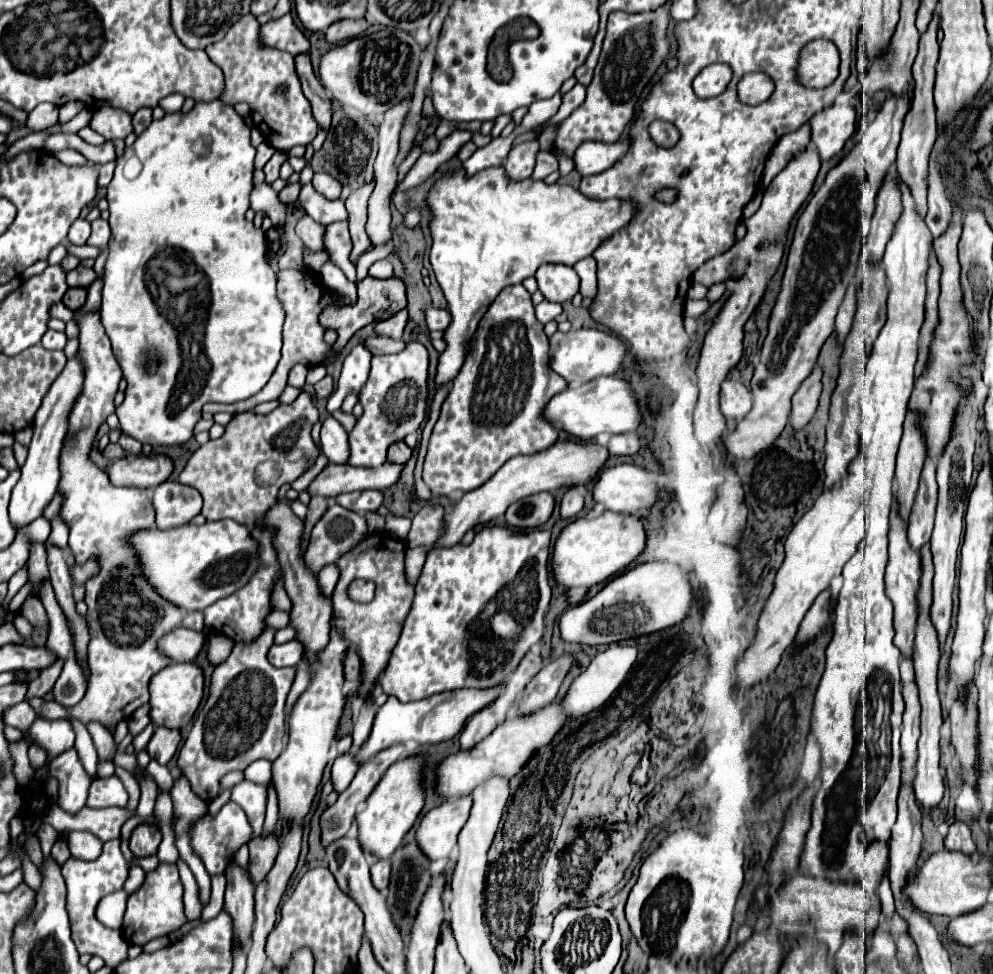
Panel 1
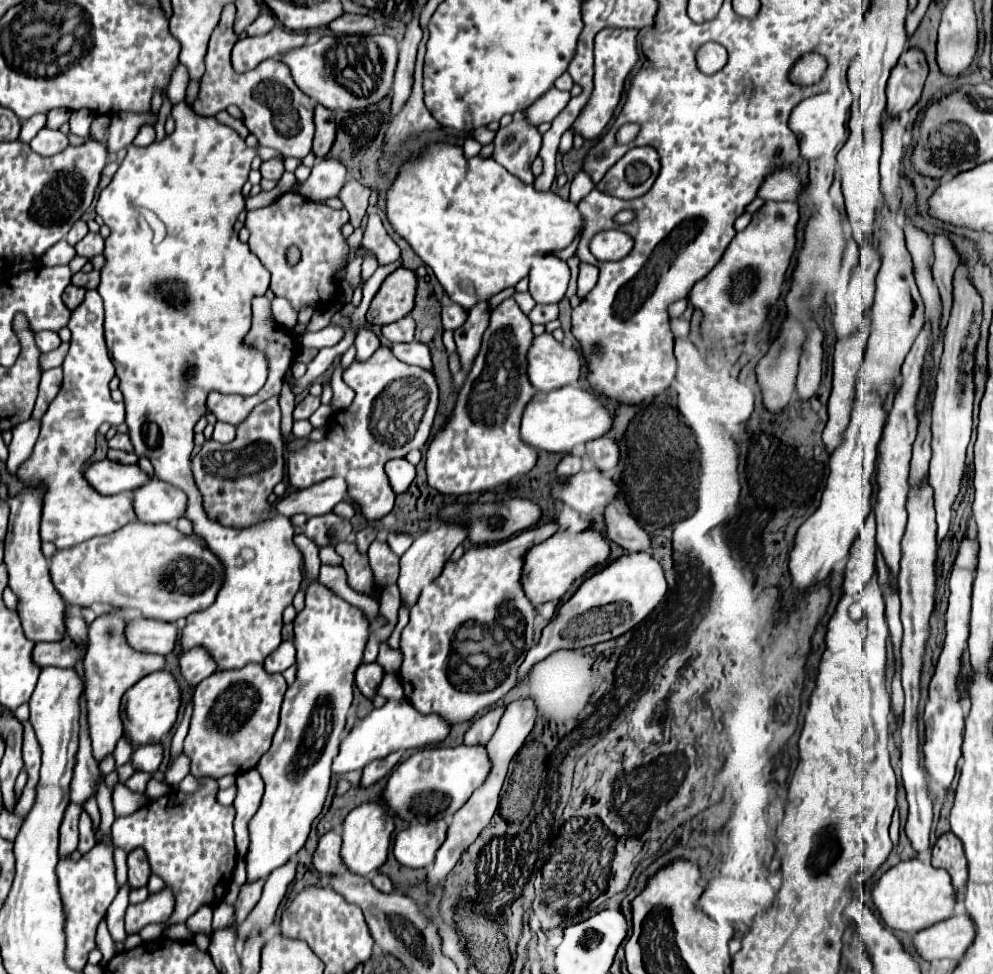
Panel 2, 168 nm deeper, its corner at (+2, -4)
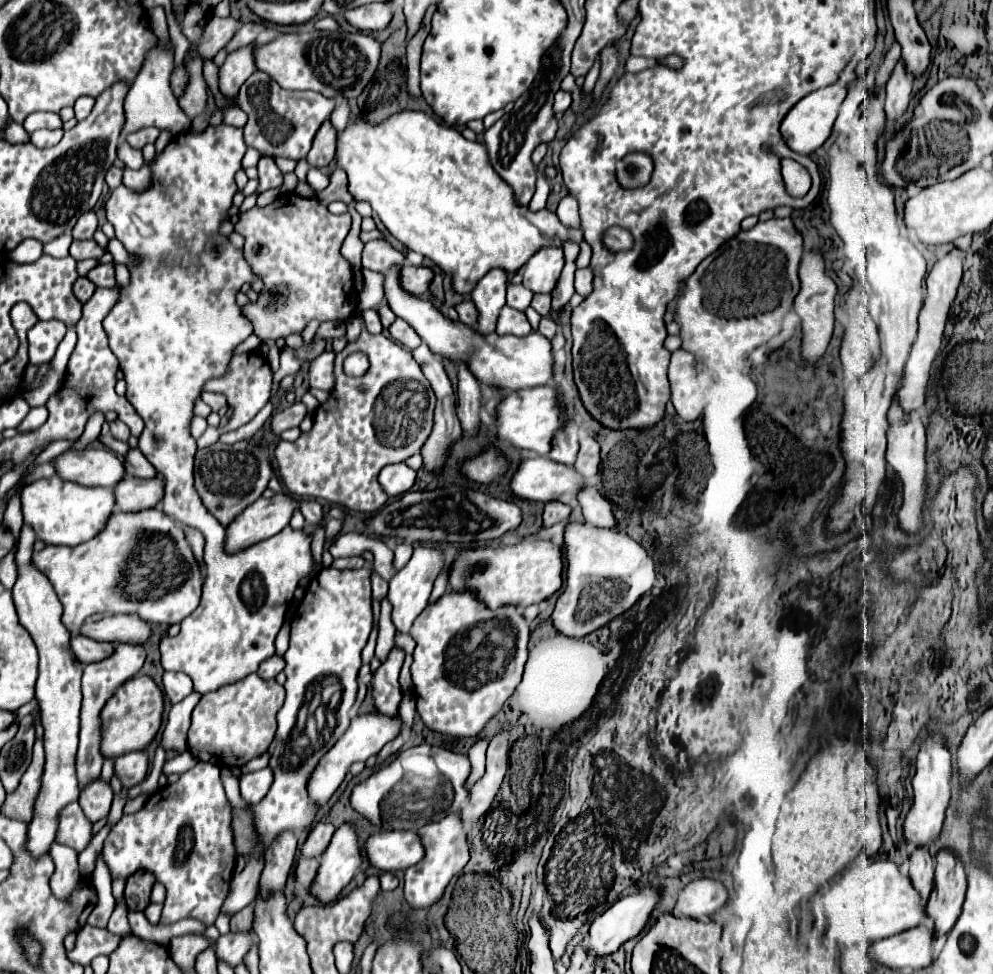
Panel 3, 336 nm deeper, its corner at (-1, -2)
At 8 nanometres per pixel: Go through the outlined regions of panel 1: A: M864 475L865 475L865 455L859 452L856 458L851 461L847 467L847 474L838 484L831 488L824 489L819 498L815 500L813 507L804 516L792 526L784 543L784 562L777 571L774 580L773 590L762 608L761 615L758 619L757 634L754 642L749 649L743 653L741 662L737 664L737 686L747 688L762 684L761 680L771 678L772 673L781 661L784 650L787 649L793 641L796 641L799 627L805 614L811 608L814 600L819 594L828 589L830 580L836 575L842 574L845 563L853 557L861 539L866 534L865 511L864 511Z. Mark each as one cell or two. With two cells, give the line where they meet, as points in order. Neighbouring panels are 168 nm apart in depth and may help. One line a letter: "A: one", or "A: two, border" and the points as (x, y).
A: one

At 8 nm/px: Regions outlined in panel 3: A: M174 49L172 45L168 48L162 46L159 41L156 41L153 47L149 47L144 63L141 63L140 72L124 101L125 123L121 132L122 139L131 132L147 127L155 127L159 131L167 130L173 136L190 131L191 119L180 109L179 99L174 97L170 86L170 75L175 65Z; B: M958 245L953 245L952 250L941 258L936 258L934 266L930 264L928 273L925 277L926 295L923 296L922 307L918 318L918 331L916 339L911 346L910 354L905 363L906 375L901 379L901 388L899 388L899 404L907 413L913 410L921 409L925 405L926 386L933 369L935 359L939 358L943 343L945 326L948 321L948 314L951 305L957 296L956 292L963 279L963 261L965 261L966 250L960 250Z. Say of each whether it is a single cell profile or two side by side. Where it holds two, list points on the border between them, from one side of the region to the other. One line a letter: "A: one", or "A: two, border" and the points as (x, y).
A: one
B: one

